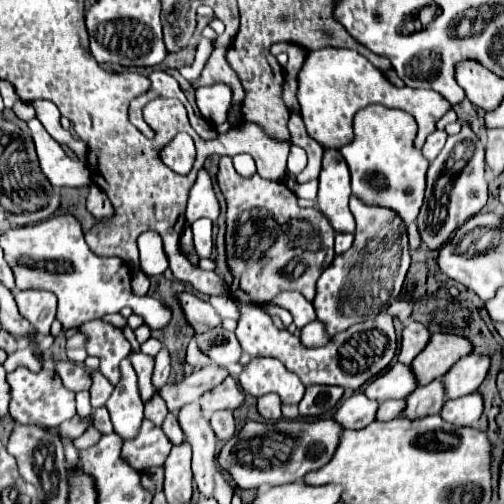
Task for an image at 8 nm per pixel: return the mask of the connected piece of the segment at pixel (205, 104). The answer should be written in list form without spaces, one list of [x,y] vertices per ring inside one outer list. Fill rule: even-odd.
[[[213,84],[213,86],[200,87],[195,91],[196,104],[201,116],[219,126],[227,120],[227,112],[231,108],[233,92],[227,84]]]

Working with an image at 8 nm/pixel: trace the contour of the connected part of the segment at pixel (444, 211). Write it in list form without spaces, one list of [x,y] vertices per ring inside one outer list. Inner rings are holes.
[[[463,123],[459,134],[447,138],[445,148],[435,158],[435,162],[429,164],[427,170],[425,202],[417,218],[417,226],[427,248],[439,250],[459,226],[463,226],[487,204],[487,196],[489,192],[485,180],[485,148],[471,126]]]

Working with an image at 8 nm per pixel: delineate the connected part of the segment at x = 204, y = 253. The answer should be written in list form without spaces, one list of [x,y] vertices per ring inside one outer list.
[[[201,218],[197,222],[191,224],[191,230],[193,230],[193,240],[195,240],[195,246],[197,246],[197,254],[201,258],[211,258],[211,250],[213,250],[213,238],[211,238],[211,220],[207,218]]]

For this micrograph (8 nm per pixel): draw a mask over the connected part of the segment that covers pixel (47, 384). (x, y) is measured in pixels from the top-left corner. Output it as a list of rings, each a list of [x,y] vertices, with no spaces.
[[[19,366],[15,372],[7,374],[7,384],[11,386],[11,408],[9,414],[19,424],[35,424],[41,428],[55,428],[65,420],[75,416],[75,392],[67,390],[55,370],[43,368],[31,372],[25,366]]]

